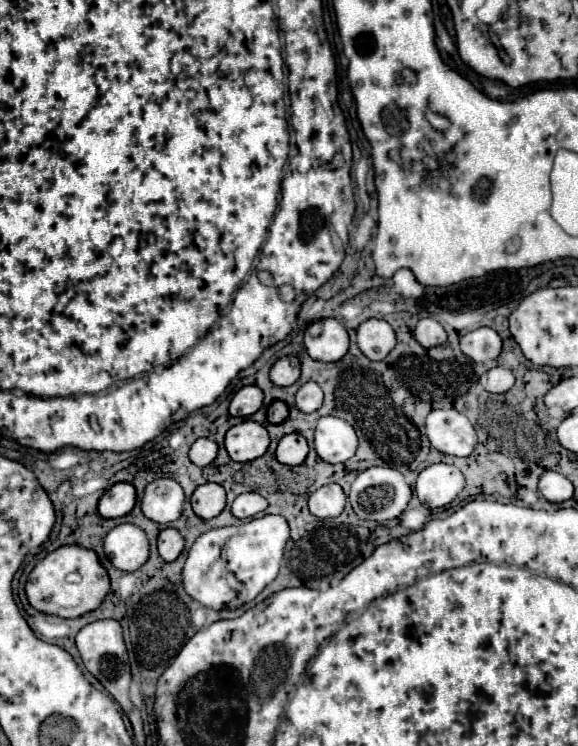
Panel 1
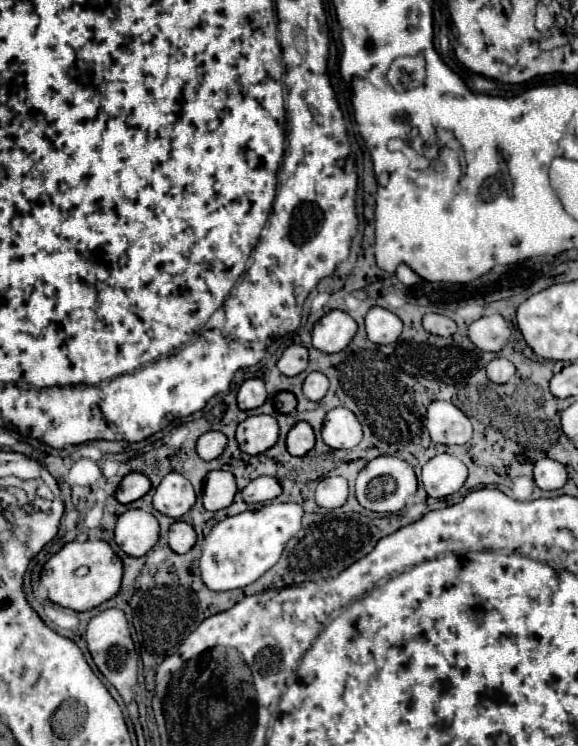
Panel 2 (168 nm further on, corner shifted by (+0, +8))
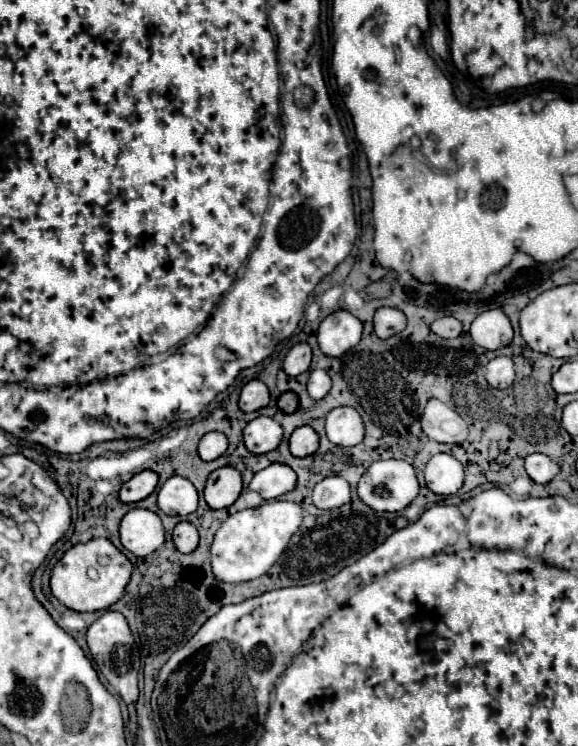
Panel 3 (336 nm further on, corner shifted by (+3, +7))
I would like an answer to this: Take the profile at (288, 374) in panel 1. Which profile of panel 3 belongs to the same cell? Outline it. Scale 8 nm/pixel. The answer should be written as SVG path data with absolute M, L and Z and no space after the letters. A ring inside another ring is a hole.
M297 343L283 359L283 371L291 377L295 375L301 375L309 369L309 363L311 363L311 347L307 343Z

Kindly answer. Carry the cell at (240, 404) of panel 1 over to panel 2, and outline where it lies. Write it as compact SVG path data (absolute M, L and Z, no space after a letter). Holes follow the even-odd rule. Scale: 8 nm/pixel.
M260 378L246 380L238 390L238 406L240 410L252 410L266 402L266 386Z

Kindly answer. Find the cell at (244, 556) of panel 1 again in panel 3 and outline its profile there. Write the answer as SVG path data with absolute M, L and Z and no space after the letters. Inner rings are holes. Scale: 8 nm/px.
M265 501L261 507L229 515L217 529L211 545L211 567L215 579L223 583L241 583L267 573L299 529L301 519L303 509L291 501Z

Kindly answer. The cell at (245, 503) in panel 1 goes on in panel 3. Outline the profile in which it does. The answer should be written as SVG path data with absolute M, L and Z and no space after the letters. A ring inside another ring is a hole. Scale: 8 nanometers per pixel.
M273 463L267 469L255 473L255 477L249 483L249 489L269 501L291 491L295 487L295 481L297 481L297 475L289 465Z

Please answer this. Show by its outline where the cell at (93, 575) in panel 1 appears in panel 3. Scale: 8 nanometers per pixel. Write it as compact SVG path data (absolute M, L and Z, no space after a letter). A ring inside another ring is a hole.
M91 539L87 543L77 543L69 551L65 551L65 555L55 563L51 571L49 585L55 599L65 607L73 611L101 611L121 599L129 583L131 569L131 561L119 549L115 549L109 539ZM89 567L95 567L99 571L97 581L87 577Z

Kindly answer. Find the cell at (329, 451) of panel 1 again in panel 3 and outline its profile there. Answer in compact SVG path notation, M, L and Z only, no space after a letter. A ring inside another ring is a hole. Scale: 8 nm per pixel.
M335 407L327 415L325 431L331 443L339 447L353 447L363 441L365 429L359 413L353 407Z

